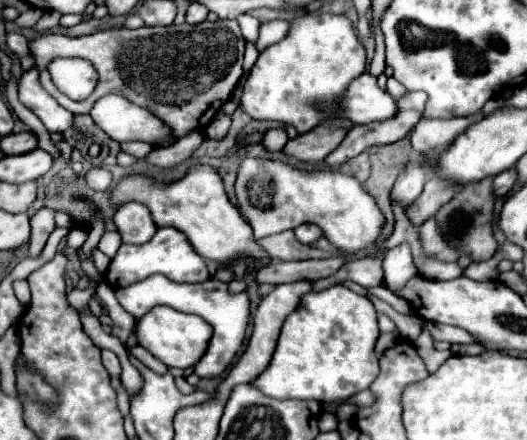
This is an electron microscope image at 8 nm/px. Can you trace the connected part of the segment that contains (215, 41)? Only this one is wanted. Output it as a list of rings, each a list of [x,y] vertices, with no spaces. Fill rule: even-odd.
[[[206,20],[196,26],[172,24],[154,28],[144,26],[138,30],[110,29],[80,38],[50,34],[36,38],[30,44],[30,52],[36,60],[36,68],[40,70],[42,86],[72,114],[88,114],[94,102],[106,94],[130,96],[130,102],[148,108],[154,116],[168,122],[174,130],[174,136],[180,138],[194,128],[206,128],[224,100],[228,100],[242,76],[244,46],[246,40],[236,20]],[[54,58],[82,58],[94,64],[98,72],[98,84],[86,100],[73,101],[56,88],[47,70]],[[206,72],[206,80],[200,82],[202,74]]]

